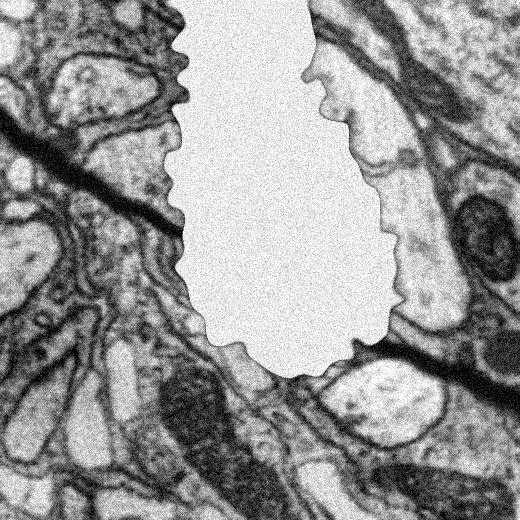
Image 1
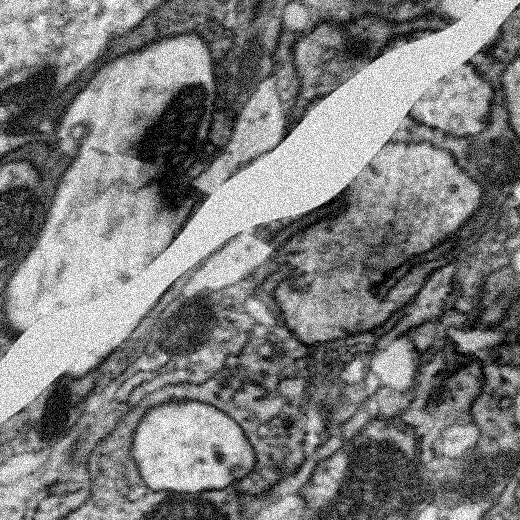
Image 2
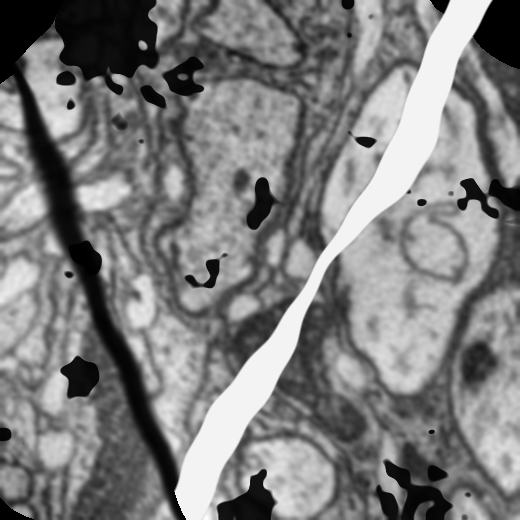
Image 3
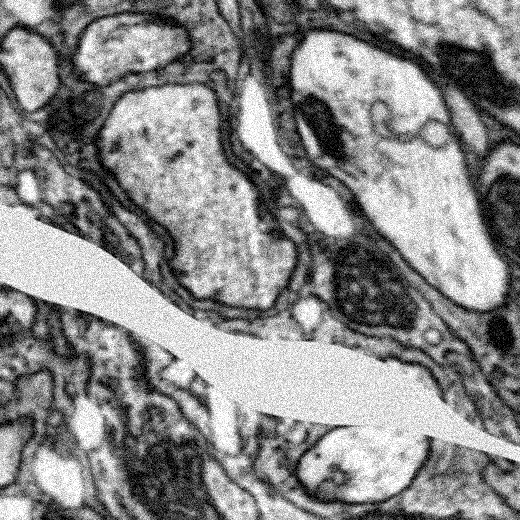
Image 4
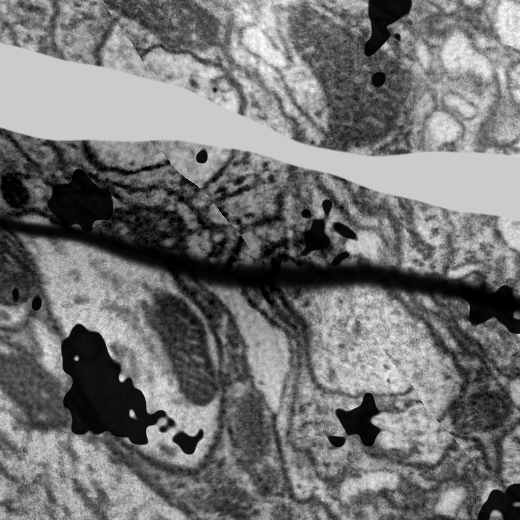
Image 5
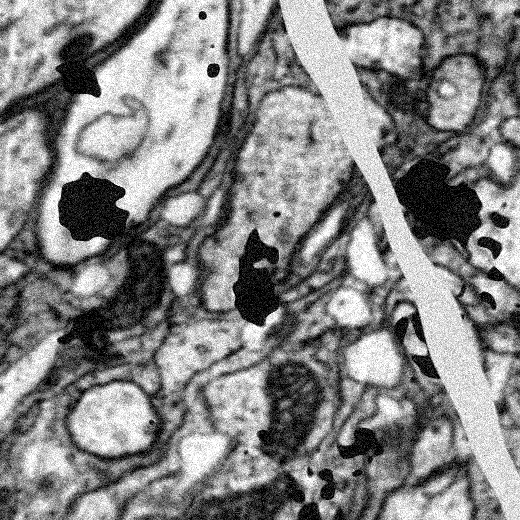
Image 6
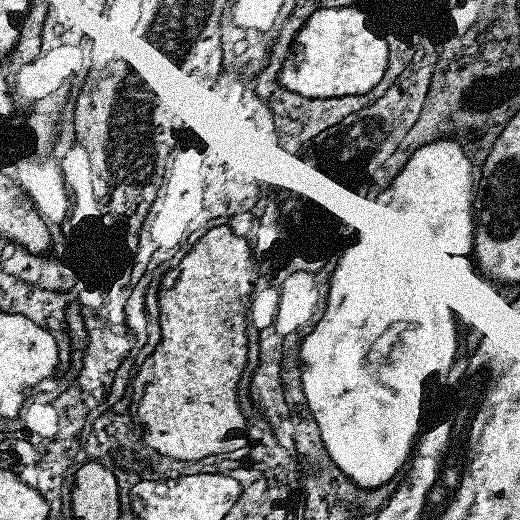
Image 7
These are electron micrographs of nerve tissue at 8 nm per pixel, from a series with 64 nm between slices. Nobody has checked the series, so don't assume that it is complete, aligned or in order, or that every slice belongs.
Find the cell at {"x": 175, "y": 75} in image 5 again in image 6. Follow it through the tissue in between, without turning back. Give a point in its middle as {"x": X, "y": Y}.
{"x": 114, "y": 420}

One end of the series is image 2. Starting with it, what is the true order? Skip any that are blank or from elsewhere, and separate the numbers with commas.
2, 5, 4, 1, 7, 3, 6

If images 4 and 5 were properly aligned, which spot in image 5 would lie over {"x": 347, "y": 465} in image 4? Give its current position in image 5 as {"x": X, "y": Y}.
{"x": 180, "y": 151}

